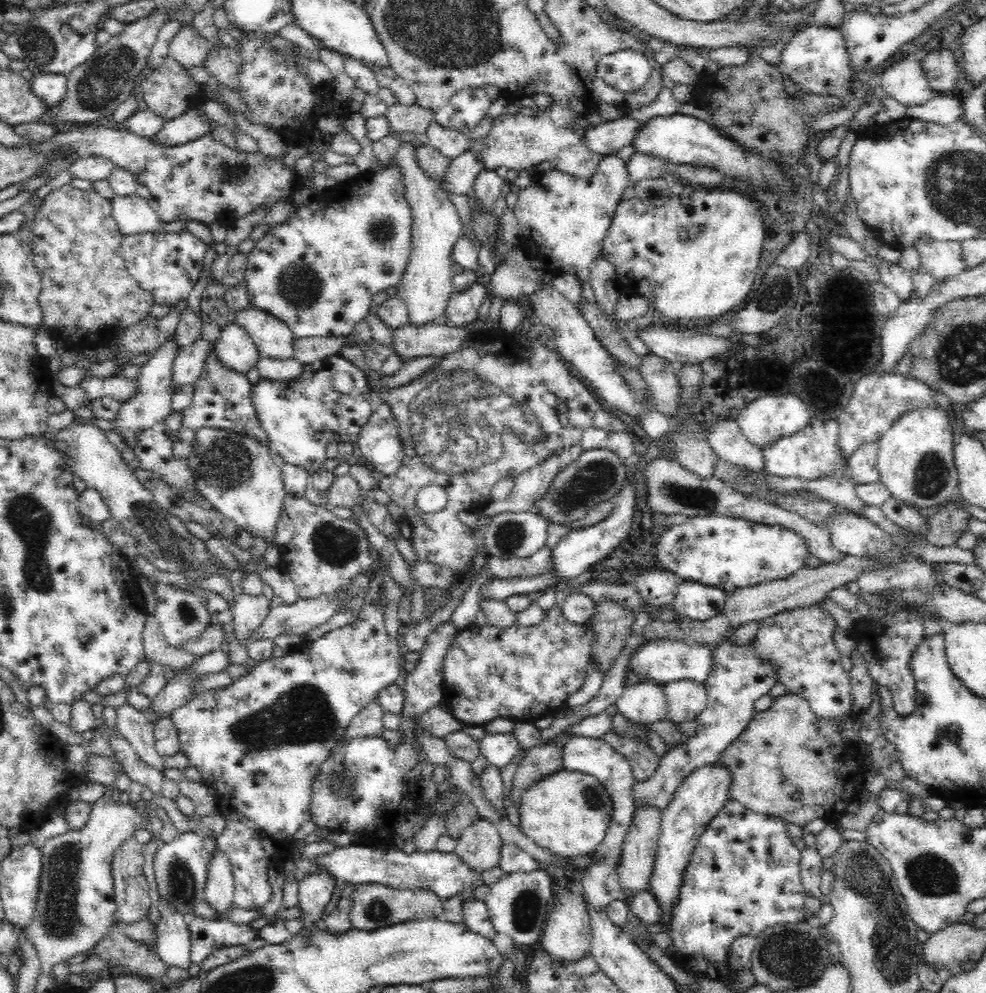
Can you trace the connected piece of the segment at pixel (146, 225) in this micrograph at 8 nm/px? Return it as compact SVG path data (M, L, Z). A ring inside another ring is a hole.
M114 195L110 201L112 216L124 235L161 232L162 221L159 214L140 195Z

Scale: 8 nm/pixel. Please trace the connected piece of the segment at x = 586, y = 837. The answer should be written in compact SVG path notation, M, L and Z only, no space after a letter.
M564 768L524 790L517 811L522 833L536 845L562 858L579 859L592 855L607 835L614 812L614 800L595 776Z

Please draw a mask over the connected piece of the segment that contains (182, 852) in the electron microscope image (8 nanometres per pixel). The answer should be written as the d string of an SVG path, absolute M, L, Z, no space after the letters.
M198 832L179 833L171 842L161 842L153 856L153 867L159 899L164 899L172 911L176 911L187 919L194 914L194 908L205 902L205 882L209 854L204 849L203 836Z

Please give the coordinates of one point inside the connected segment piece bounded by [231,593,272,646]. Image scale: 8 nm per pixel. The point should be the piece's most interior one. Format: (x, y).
(249, 612)

